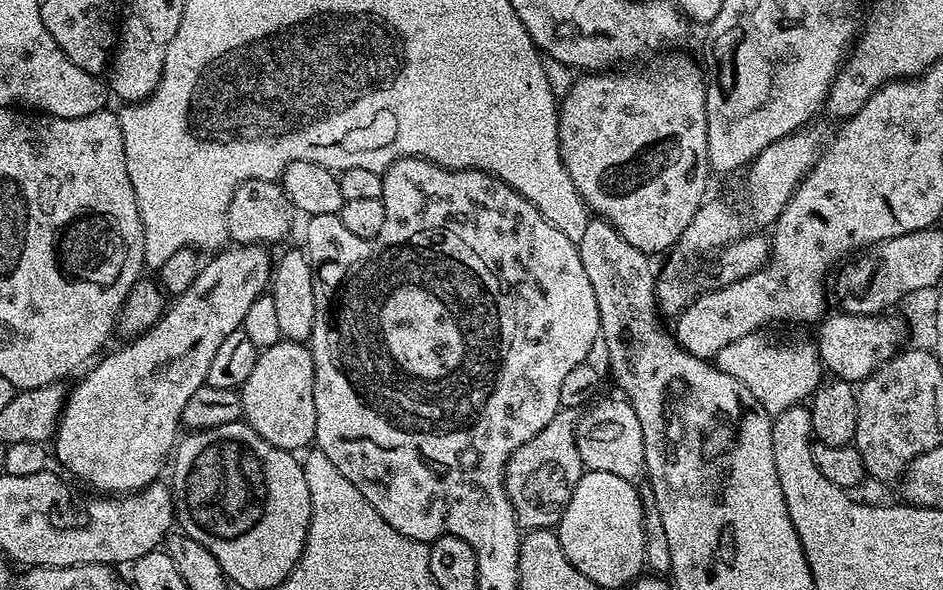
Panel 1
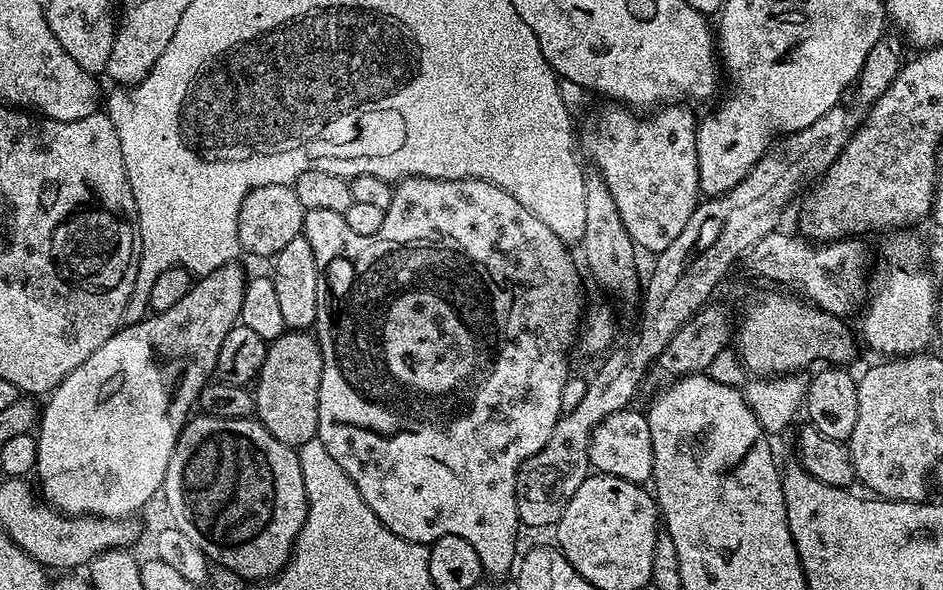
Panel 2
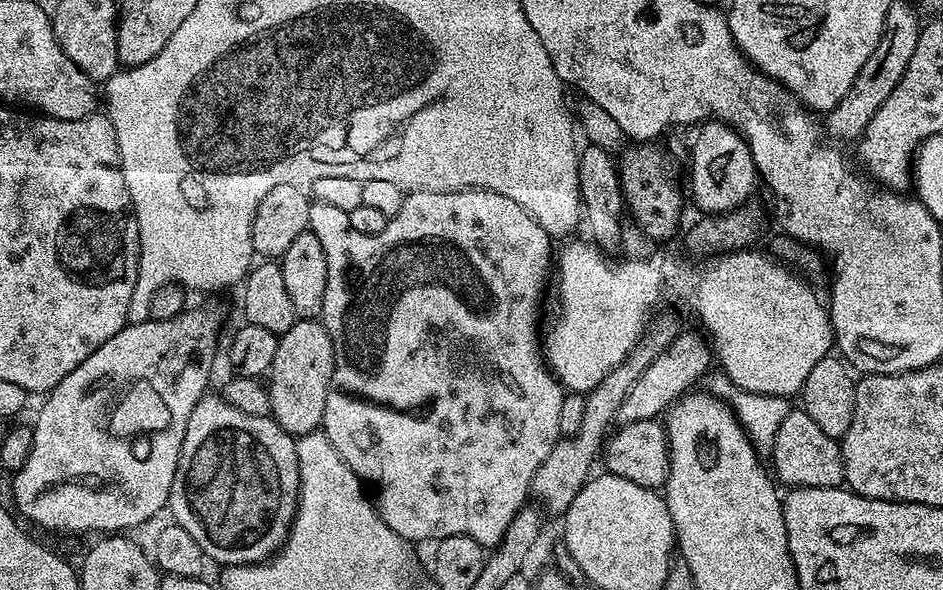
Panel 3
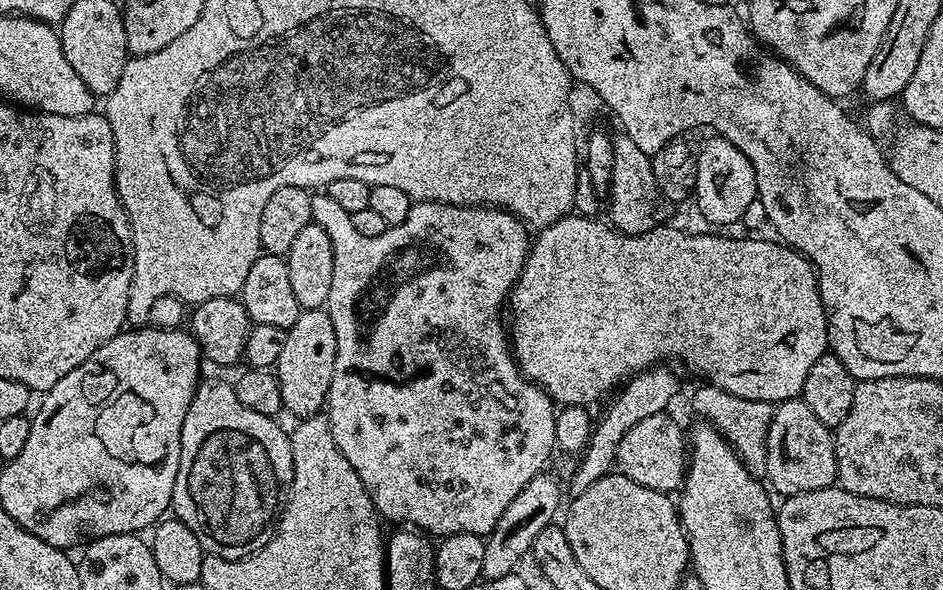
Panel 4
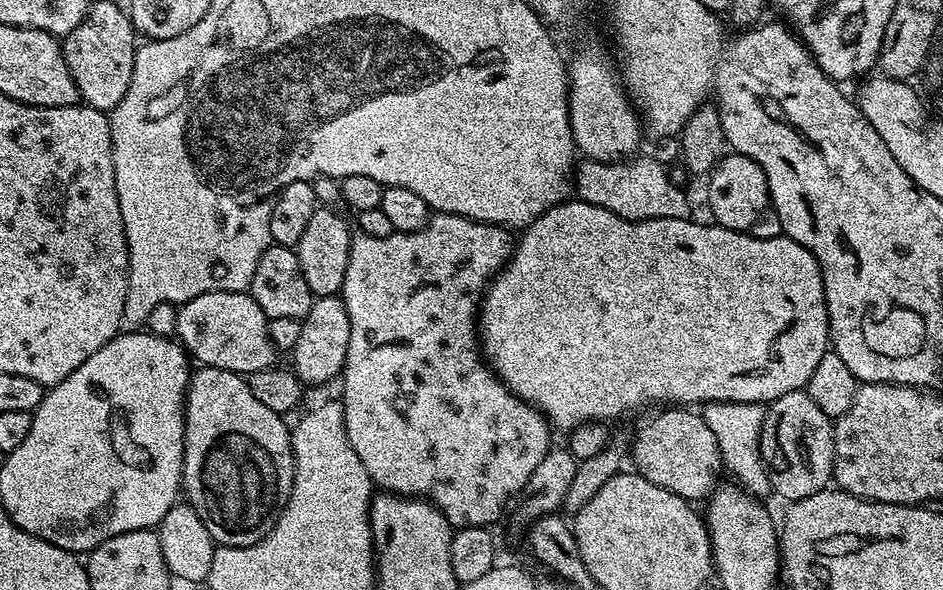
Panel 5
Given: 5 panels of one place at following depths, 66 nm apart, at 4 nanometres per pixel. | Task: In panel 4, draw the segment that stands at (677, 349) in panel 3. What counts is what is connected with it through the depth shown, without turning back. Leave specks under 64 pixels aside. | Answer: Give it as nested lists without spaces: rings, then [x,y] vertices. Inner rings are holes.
[[[653,366],[643,372],[637,372],[615,393],[616,401],[605,410],[601,420],[599,417],[598,423],[593,427],[592,436],[588,439],[588,447],[579,457],[580,465],[577,466],[576,473],[572,476],[572,489],[570,490],[572,496],[582,494],[590,486],[594,486],[598,478],[609,475],[616,462],[618,442],[622,442],[622,438],[626,438],[626,434],[631,428],[638,426],[638,422],[665,411],[669,407],[667,404],[679,394],[680,380],[668,368],[671,367]]]

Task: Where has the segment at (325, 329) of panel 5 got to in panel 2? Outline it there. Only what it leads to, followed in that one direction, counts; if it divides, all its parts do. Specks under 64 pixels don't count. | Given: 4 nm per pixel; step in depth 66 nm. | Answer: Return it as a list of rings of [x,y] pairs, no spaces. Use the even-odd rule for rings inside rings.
[[[286,330],[268,345],[266,362],[254,384],[255,415],[278,438],[299,446],[317,439],[318,386],[322,382],[322,350],[315,335],[308,330]]]

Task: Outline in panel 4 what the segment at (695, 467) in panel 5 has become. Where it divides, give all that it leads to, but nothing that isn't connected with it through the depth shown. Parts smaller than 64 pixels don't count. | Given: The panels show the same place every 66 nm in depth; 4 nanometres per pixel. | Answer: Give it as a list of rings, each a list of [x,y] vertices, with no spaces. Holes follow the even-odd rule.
[[[667,411],[653,414],[631,428],[626,438],[618,442],[615,467],[619,475],[638,482],[638,486],[646,486],[646,490],[672,494],[683,485],[684,473],[688,470],[690,440],[685,429],[684,432],[680,429],[679,422],[668,415]]]

